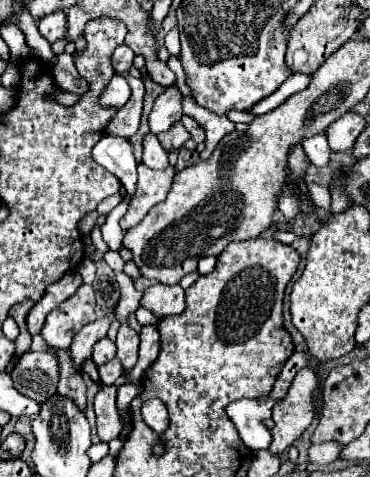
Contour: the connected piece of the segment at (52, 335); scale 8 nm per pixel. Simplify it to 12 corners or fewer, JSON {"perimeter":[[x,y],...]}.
{"perimeter":[[82,284],[46,316],[40,332],[68,350],[80,328],[96,320],[94,288]]}

